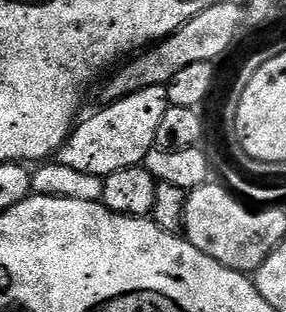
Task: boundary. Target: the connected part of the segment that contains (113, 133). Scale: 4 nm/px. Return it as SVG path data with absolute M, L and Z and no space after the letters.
M166 86L143 88L123 99L108 102L96 115L89 116L87 120L84 118L72 130L71 136L57 152L58 163L100 177L117 173L117 169L140 166L155 146L157 128L168 106Z

